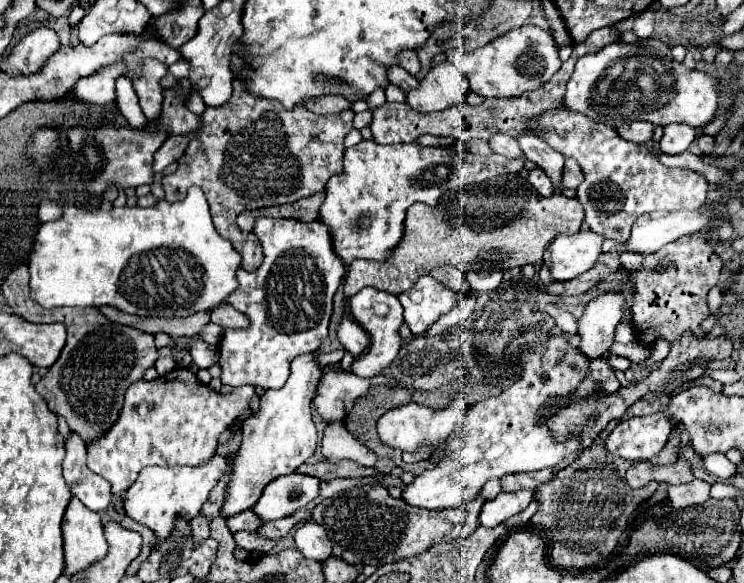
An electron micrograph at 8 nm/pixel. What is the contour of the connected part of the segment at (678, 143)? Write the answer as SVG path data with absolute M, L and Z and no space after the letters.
M670 124L664 128L664 136L658 142L658 146L664 154L678 154L688 150L694 138L696 138L694 128L688 128L686 124Z

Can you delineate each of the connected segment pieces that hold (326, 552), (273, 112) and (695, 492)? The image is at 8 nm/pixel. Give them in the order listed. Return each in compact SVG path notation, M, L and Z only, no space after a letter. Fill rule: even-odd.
M312 520L310 522L304 522L296 530L294 540L296 540L296 548L306 558L324 562L324 560L328 560L332 556L332 544L330 544L326 532L316 522L312 522Z
M234 80L232 98L222 104L220 108L206 108L202 114L202 128L190 140L184 156L178 160L178 170L162 178L162 186L166 190L166 200L174 202L176 194L188 190L190 186L200 186L204 196L208 198L212 218L220 236L228 238L236 252L242 256L242 268L254 272L262 264L262 246L260 242L248 242L246 234L240 232L236 218L240 212L248 208L266 208L276 204L292 204L300 198L308 198L316 192L322 192L326 182L334 174L342 174L344 168L344 138L352 130L354 112L346 110L338 116L318 116L308 108L294 108L286 110L278 100L266 100L258 96L250 96L244 90L242 80Z
M692 480L690 484L684 486L670 486L668 490L668 504L672 510L682 510L686 506L702 504L710 498L710 484L702 480Z

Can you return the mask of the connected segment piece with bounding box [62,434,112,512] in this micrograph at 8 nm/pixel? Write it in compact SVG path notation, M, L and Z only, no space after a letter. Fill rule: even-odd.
M74 434L66 442L66 458L62 466L66 484L86 508L102 512L110 504L110 484L86 466L86 444Z

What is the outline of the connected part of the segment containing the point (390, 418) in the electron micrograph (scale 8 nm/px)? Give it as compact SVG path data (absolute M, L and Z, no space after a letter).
M456 398L448 408L444 410L432 410L428 406L422 404L406 404L400 408L394 408L390 412L386 412L380 420L378 420L378 436L384 444L390 444L392 448L400 448L400 450L408 450L414 452L420 444L444 444L452 432L458 426L458 420L468 412L468 404L464 398Z

